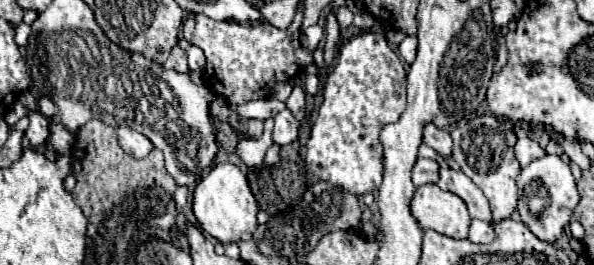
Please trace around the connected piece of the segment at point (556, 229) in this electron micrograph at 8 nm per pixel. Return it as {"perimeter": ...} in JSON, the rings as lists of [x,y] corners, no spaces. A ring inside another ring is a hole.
{"perimeter":[[[544,155],[542,159],[536,159],[528,167],[524,167],[516,183],[520,189],[518,213],[522,221],[538,239],[554,243],[564,231],[564,227],[568,225],[574,207],[578,205],[578,191],[576,191],[576,183],[570,173],[570,167],[562,163],[562,159],[556,155]],[[532,201],[538,201],[538,211],[532,211],[532,205],[530,205]]]}

